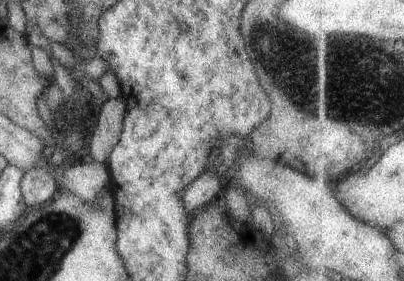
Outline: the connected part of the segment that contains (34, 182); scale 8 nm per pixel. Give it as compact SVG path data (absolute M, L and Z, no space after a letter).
M36 167L26 171L20 185L25 206L29 210L49 203L56 186L54 175L48 169Z

